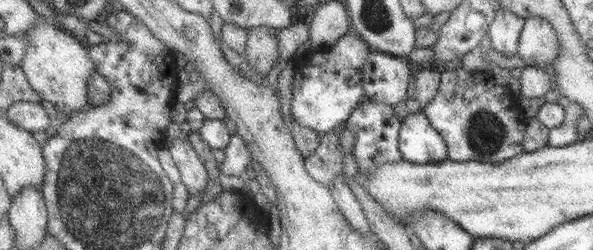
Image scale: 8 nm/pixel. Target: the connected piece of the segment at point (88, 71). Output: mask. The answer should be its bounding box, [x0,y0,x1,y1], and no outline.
[21,17,98,116]

